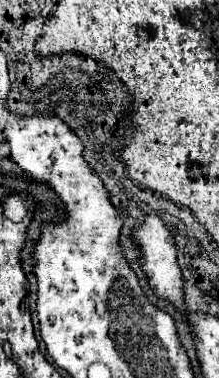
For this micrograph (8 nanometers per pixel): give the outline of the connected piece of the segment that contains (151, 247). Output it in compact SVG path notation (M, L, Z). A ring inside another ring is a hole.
M155 213L147 215L147 219L137 227L133 237L137 239L139 247L143 249L143 271L149 277L149 285L157 291L157 295L167 297L169 301L177 303L177 309L185 309L181 269L179 269L177 259L175 259L175 247L173 247L173 241L171 241L171 233L167 231L163 219L159 215L155 215Z

